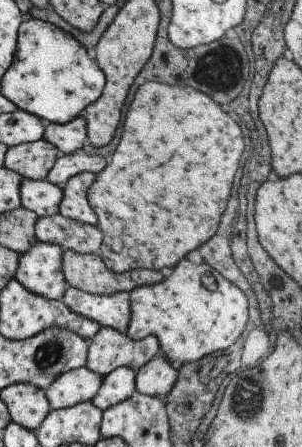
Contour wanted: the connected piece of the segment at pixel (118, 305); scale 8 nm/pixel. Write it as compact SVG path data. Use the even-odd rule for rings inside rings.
M69 286L62 301L69 311L95 321L102 328L109 327L127 335L130 293L121 291L113 295L93 295Z

